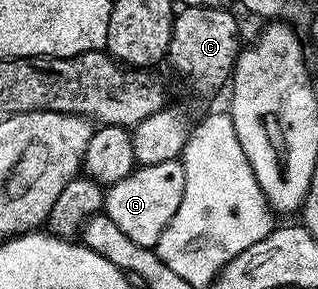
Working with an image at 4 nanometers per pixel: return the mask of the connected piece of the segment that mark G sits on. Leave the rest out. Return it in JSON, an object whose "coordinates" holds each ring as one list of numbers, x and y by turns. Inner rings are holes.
{"coordinates":[[179,160,137,166,127,177,105,190,103,212,115,220,117,227,130,240,135,240,135,244,156,247,159,236,163,236,163,228,171,224,171,216,175,216,175,212,179,212,179,204,183,204,183,188,186,184,185,169]]}

